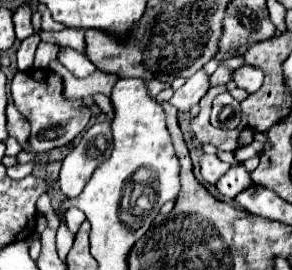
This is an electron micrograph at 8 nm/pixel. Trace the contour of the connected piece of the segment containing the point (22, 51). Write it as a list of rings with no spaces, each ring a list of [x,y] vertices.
[[[31,34],[25,42],[21,42],[21,46],[19,46],[19,50],[17,50],[17,68],[19,68],[21,72],[25,72],[25,70],[31,68],[33,56],[35,56],[35,50],[37,50],[39,42],[41,42],[39,34]]]

